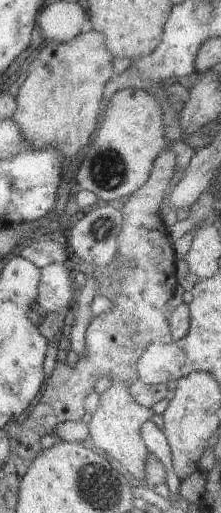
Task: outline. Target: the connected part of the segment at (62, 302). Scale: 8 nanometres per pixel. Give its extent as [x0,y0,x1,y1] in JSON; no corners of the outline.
[37,263,73,314]

